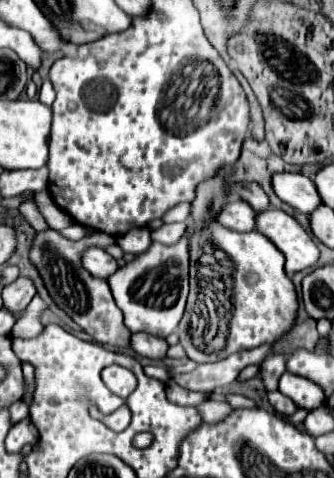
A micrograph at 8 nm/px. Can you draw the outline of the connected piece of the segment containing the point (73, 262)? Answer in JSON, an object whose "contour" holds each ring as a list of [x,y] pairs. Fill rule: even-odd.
{"contour":[[[45,229],[33,237],[29,259],[37,267],[53,301],[77,325],[81,325],[87,335],[95,337],[95,341],[99,341],[99,343],[125,347],[125,345],[129,345],[131,331],[123,325],[123,315],[121,315],[121,309],[113,301],[113,295],[109,291],[109,283],[105,279],[95,279],[81,263],[81,255],[89,247],[107,249],[109,245],[115,245],[115,237],[105,235],[105,233],[93,233],[91,241],[69,241],[61,233],[53,231],[53,229]],[[127,331],[129,331],[129,335],[127,335]]]}

